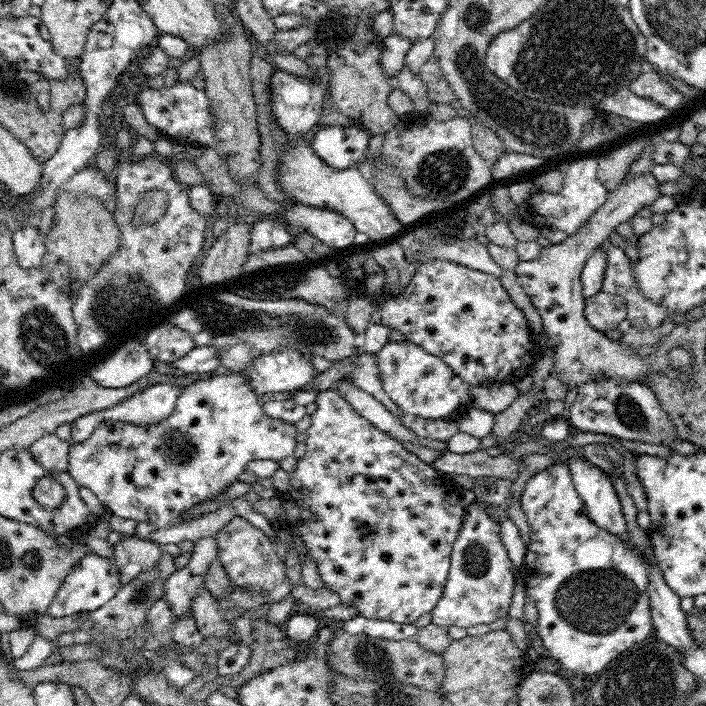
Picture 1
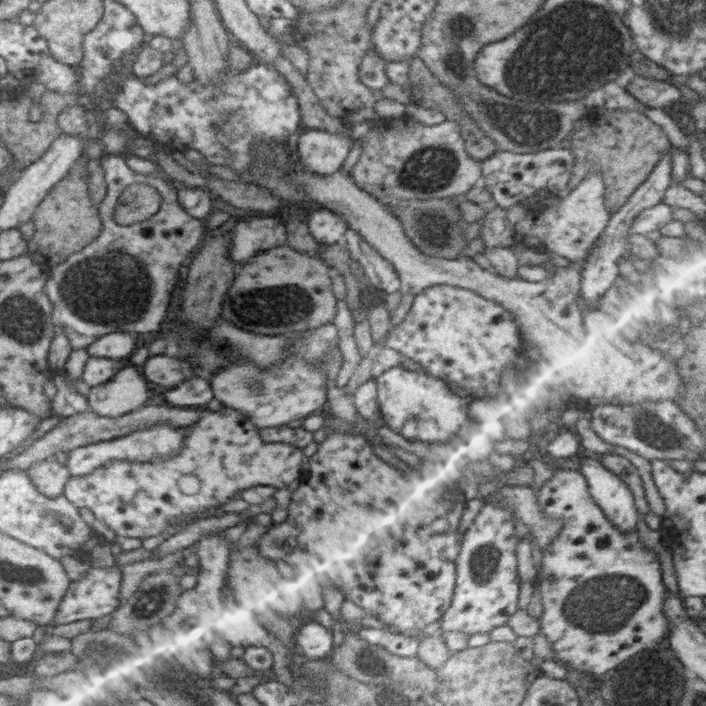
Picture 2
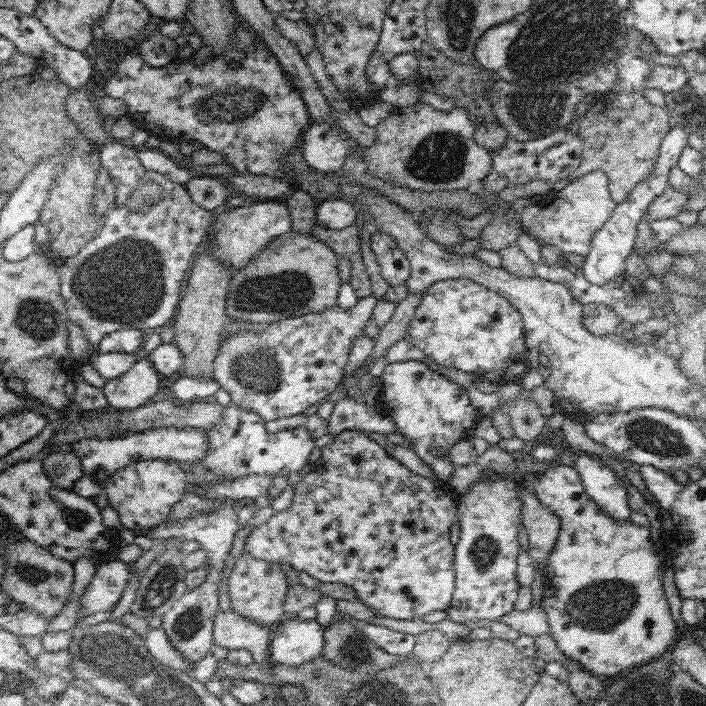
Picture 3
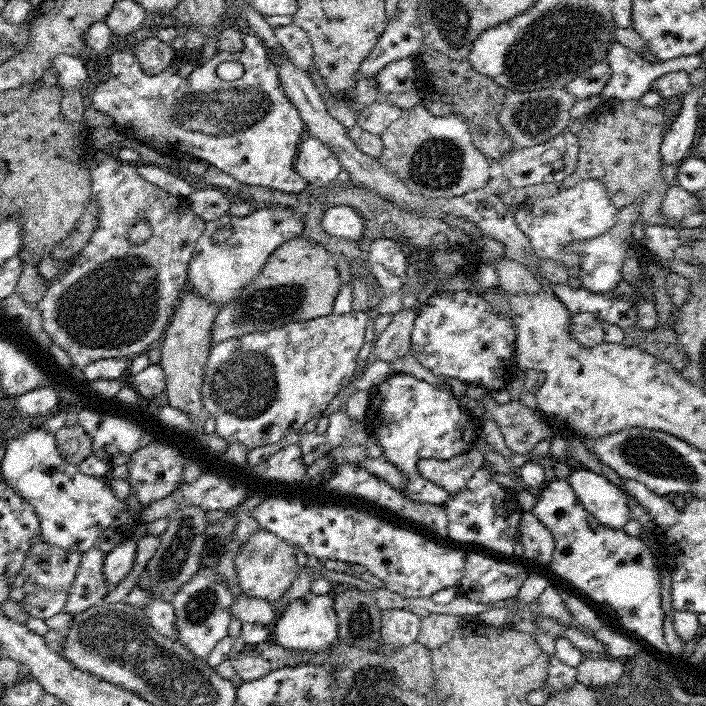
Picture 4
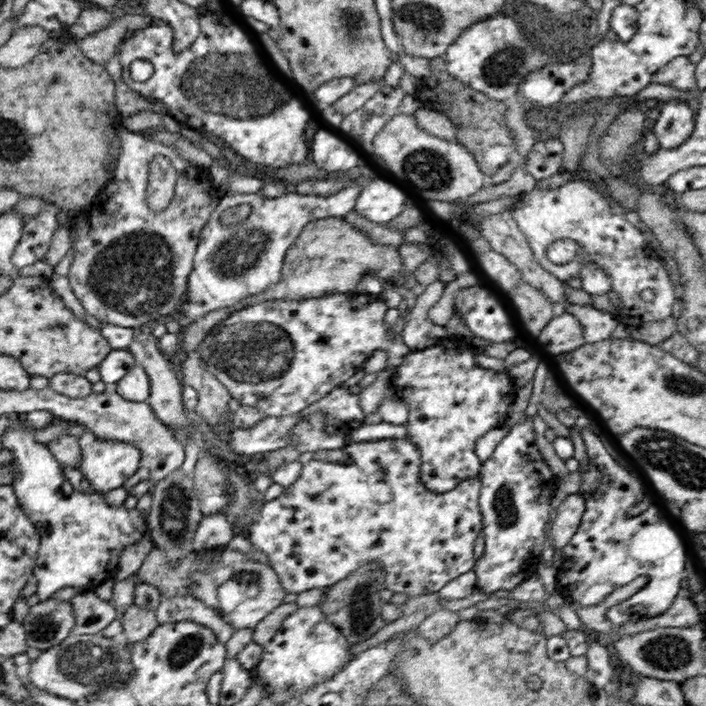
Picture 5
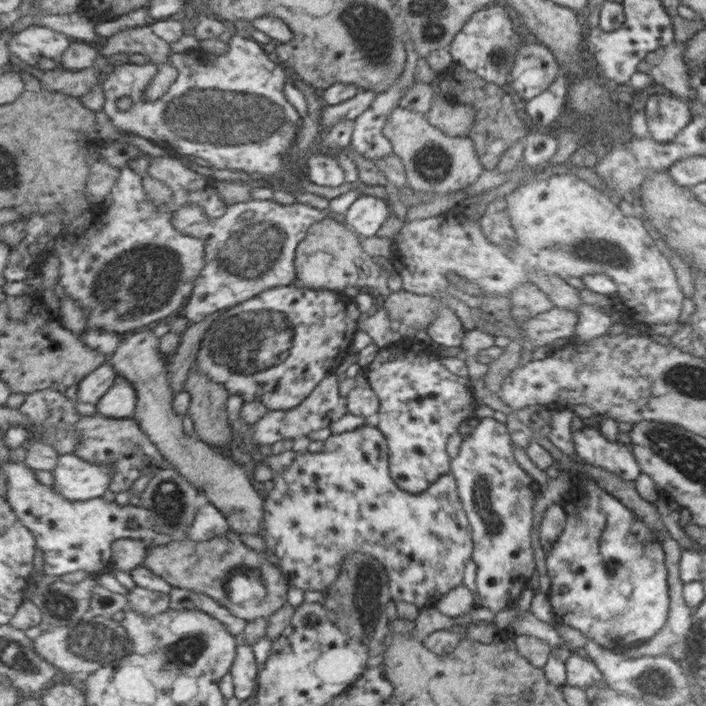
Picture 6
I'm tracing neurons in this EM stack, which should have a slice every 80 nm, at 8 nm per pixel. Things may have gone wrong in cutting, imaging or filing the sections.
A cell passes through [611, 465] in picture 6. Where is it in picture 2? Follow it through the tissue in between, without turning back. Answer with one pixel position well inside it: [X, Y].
[612, 495]

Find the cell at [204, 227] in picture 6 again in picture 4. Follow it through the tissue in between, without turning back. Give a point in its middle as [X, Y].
[232, 252]

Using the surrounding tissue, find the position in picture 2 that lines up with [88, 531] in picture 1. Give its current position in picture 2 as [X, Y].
[86, 549]

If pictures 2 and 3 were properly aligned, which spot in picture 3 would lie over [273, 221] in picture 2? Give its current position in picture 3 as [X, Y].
[275, 208]

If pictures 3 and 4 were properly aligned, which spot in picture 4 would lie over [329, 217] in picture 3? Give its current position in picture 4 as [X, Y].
[325, 225]

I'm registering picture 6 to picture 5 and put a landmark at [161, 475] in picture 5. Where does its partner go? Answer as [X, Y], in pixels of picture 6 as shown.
[150, 480]

